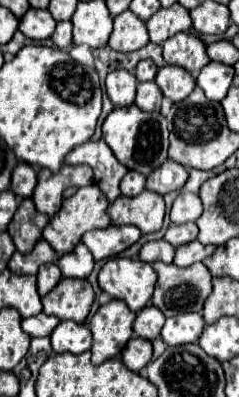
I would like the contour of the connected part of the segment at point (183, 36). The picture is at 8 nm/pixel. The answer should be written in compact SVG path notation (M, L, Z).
M177 33L163 43L163 59L197 75L211 59L205 53L205 43L195 33Z

